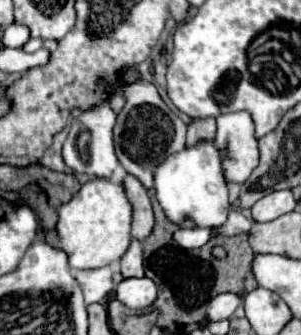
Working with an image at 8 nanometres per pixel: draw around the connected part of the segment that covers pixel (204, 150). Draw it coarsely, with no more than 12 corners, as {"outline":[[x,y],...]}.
{"outline":[[214,143],[170,155],[154,191],[170,221],[222,227],[228,189]]}

